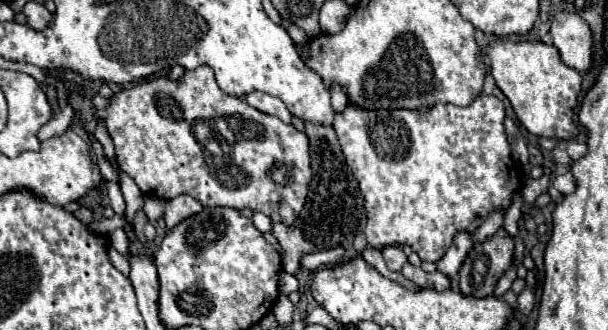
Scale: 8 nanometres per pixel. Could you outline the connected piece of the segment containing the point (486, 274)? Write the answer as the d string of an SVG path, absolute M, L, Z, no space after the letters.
M500 228L494 236L474 244L460 268L460 290L466 296L492 296L500 276L512 266L514 238Z

